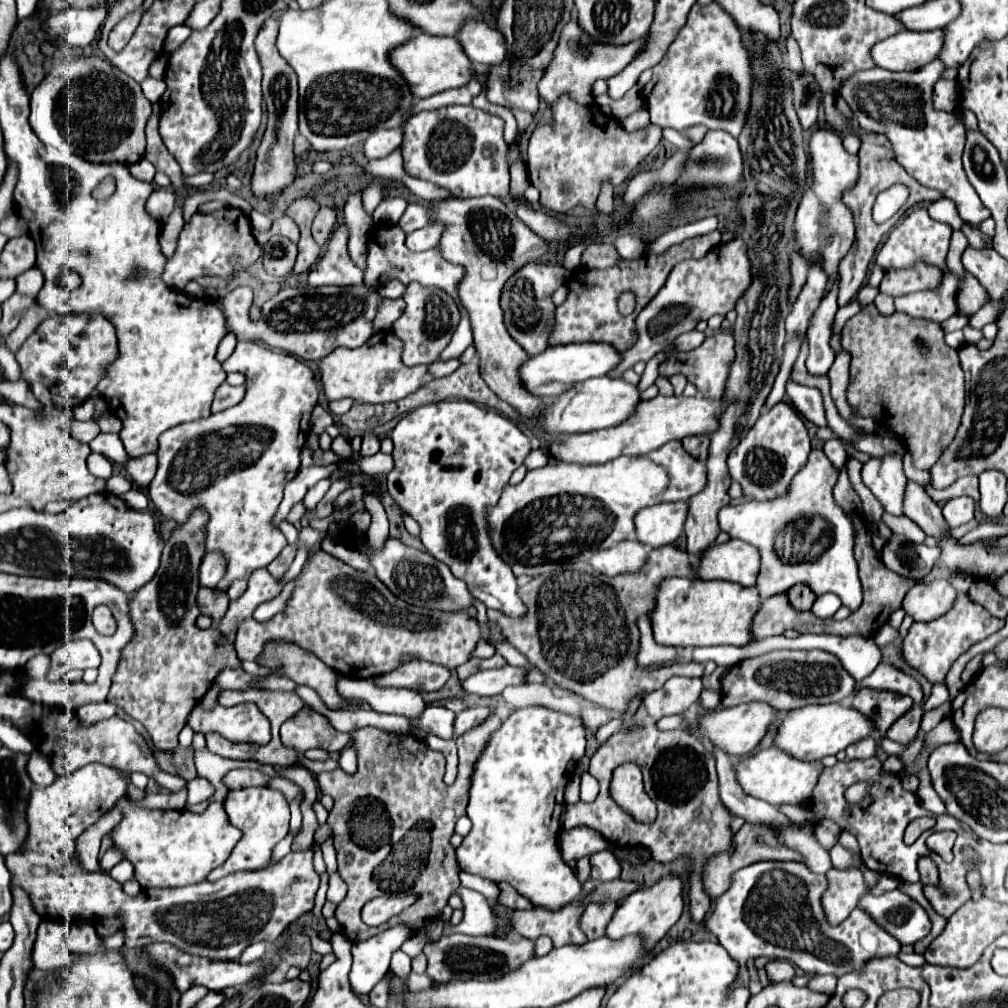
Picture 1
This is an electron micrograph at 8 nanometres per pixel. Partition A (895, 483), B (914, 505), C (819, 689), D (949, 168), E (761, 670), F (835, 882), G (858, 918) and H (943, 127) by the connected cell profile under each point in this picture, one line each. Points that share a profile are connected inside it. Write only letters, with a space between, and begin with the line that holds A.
A
B
C E
D H
F
G

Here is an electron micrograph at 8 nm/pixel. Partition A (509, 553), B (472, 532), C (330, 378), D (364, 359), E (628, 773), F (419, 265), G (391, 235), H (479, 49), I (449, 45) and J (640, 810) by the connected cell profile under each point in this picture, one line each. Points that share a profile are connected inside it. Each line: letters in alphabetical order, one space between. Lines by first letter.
A
B
C D
E J
F G
H
I

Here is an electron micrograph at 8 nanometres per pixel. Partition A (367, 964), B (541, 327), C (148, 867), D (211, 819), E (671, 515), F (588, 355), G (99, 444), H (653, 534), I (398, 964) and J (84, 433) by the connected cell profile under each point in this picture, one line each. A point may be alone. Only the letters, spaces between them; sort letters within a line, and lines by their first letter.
A
B
C D
E H
F
G
I
J

